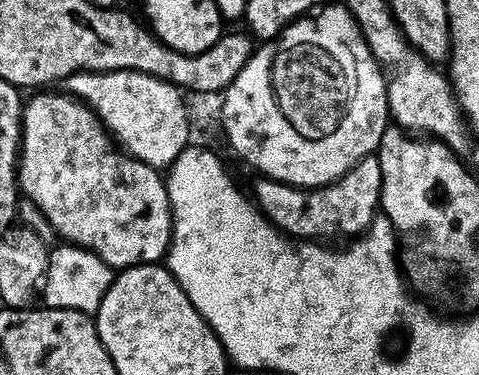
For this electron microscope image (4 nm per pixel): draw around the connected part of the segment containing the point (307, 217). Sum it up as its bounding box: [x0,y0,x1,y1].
[254,156,380,242]

